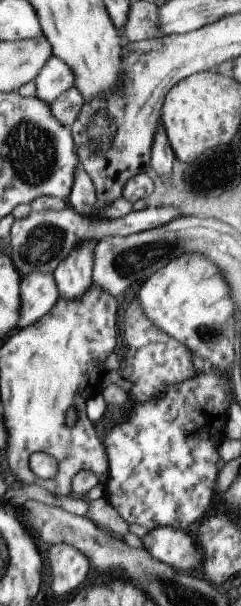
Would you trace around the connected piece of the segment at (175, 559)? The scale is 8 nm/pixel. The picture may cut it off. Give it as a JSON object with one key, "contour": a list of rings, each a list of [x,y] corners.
{"contour":[[[173,526],[156,527],[149,530],[142,539],[143,548],[146,549],[156,560],[161,560],[164,564],[172,566],[174,570],[181,573],[191,573],[192,570],[202,566],[203,555],[199,553],[198,545],[188,535],[185,530],[174,528]]]}

